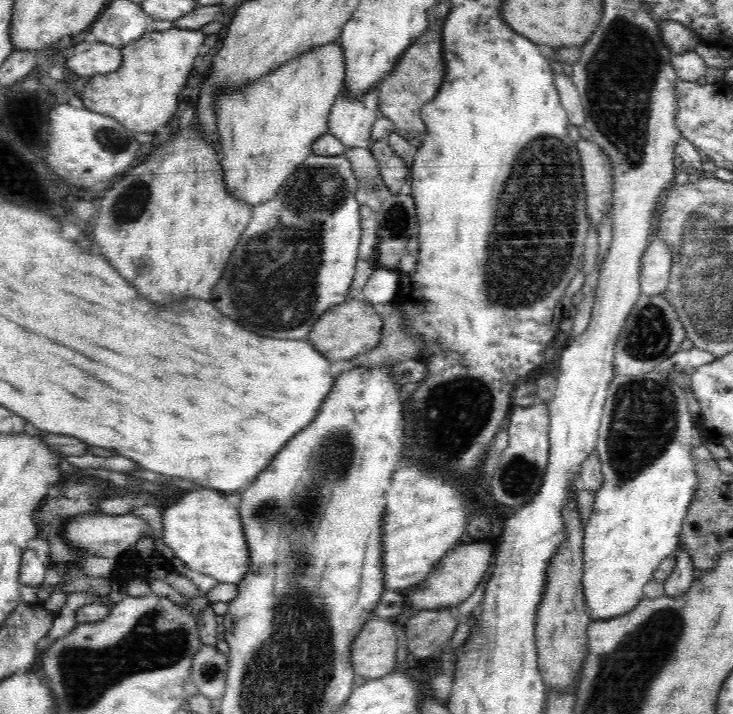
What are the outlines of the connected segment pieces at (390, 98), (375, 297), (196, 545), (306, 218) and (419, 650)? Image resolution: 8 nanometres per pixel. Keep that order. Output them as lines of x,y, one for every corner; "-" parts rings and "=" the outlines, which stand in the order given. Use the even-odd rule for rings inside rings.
438,3
427,12
428,28
420,33
420,36
399,58
398,64
391,73
388,73
386,78
376,86
379,92
380,115
392,119
394,133
409,141
426,134
427,128
420,116
421,108
439,92
446,74
446,62
443,61
443,24
447,20
450,8
=
385,267
376,269
366,284
365,290
360,295
363,302
372,306
379,303
391,303
399,292
399,272
=
197,486
186,491
186,496
176,504
162,509
163,534
160,547
170,555
183,560
196,572
213,577
218,582
240,584
248,570
248,545
245,541
240,512
230,508
220,492
=
344,153
334,156
324,155
312,155
308,157
304,162
301,162
296,170
290,176
288,180
282,184
282,188
278,190
278,194
274,198
270,198
268,202
260,202
258,206
254,206
253,213
246,226
246,230
241,234
240,240
238,240
226,266
224,266
224,272
216,282
218,286
214,288
212,292
212,302
214,306
226,314
228,318
232,318
234,322
238,322
240,326
244,326
246,330
252,330
254,334
264,334
266,338
304,338
310,334
314,322
324,314
328,312
330,304
341,304
349,300
350,288
352,287
352,280
356,274
356,263
358,262
358,248
360,242
360,236
362,234
362,227
360,227
360,206
361,204
356,200
356,193
360,191
358,179
352,169
352,163
346,159
-
280,264
294,264
294,266
300,266
300,268
280,268
=
451,608
419,610
405,626
407,652
415,658
428,658
440,650
454,634
458,620

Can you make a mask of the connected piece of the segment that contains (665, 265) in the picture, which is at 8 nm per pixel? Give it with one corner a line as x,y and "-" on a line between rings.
655,238
640,258
641,295
663,295
669,286
671,268
672,252
669,252
668,243

